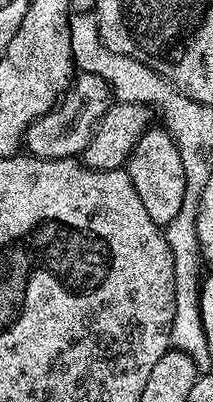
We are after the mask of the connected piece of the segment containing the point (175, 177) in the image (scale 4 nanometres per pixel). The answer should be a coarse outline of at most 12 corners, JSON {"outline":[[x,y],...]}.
{"outline":[[151,126],[128,171],[148,218],[165,226],[184,203],[184,162]]}

